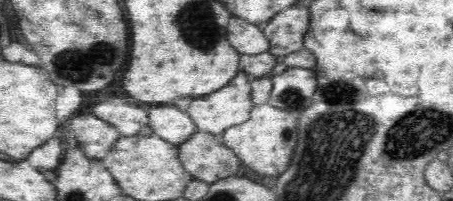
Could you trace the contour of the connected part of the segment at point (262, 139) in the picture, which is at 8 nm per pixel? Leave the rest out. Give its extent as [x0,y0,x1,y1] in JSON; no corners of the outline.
[222,101,297,177]

